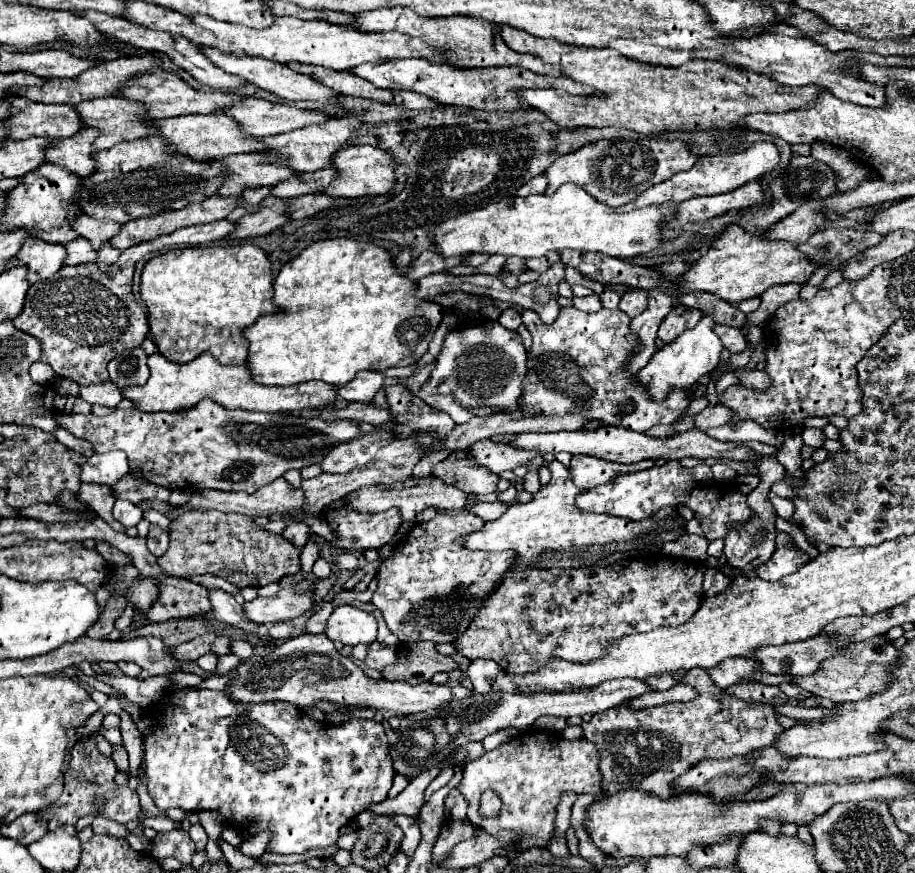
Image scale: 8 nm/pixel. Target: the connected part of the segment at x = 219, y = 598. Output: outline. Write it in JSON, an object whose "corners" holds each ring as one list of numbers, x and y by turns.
{"corners":[[208,587,208,593,210,593,210,599,212,599,212,607,214,607,212,615,214,615,216,621,240,627,244,631,256,631,260,627,258,623,252,623,252,621,244,619,242,605,230,593,226,593,222,589,216,589,216,587]]}

